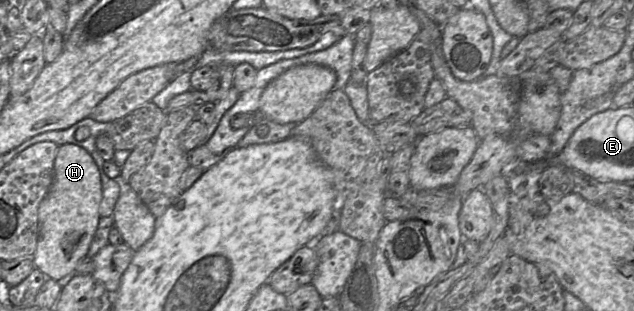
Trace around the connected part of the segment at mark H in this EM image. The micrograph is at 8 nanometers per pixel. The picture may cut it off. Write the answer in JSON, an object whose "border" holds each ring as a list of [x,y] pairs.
{"border":[[[59,145],[54,161],[52,185],[38,207],[39,237],[32,256],[36,269],[62,285],[77,263],[86,256],[100,218],[101,179],[95,162],[80,146]]]}

